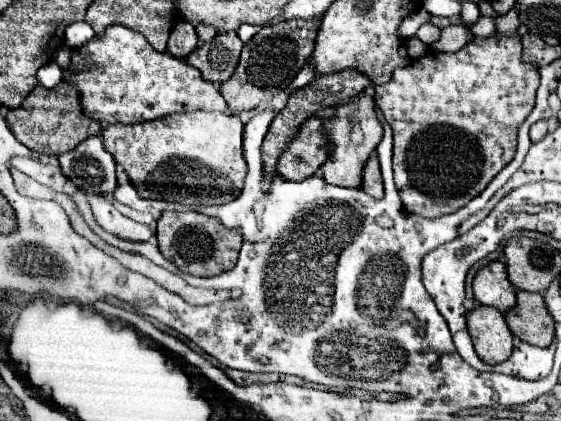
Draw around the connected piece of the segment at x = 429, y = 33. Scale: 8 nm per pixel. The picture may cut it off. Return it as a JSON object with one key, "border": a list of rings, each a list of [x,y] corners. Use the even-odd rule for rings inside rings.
{"border":[[[424,23],[424,25],[418,29],[416,37],[418,37],[422,43],[432,45],[434,41],[438,41],[438,37],[440,37],[440,29],[438,29],[438,27],[434,27],[432,23]]]}

